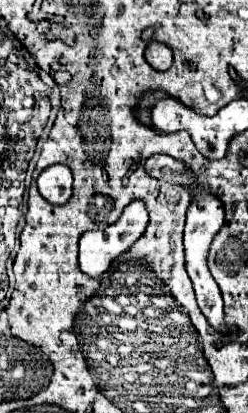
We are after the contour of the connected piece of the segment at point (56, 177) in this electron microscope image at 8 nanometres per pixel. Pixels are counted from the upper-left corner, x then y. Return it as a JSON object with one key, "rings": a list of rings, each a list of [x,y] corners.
{"rings":[[[50,165],[38,177],[40,195],[52,203],[63,205],[72,197],[72,171],[66,165]]]}

